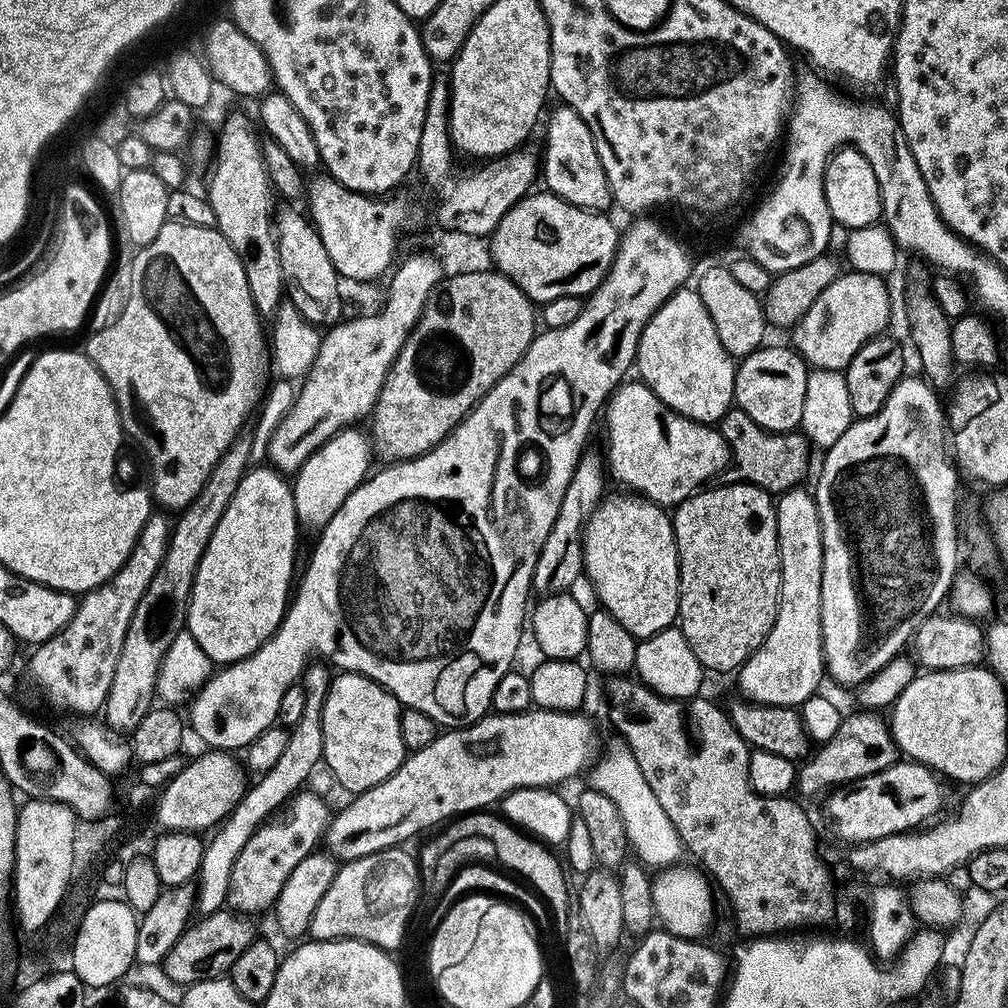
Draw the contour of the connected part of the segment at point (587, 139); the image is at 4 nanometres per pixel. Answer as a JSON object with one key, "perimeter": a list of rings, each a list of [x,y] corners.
{"perimeter":[[[559,106],[552,112],[548,120],[548,133],[544,136],[544,144],[548,149],[542,152],[542,180],[545,180],[547,191],[561,196],[579,208],[589,208],[592,212],[604,212],[613,207],[612,191],[606,178],[606,170],[602,170],[602,158],[598,158],[598,150],[586,122],[578,118],[572,108]]]}

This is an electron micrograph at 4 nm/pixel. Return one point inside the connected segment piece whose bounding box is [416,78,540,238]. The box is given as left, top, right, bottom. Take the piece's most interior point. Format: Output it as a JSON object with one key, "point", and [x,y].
{"point":[474,203]}

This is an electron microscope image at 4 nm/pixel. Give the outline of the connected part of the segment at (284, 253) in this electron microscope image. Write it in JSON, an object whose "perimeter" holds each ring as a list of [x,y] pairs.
{"perimeter":[[[284,206],[275,215],[274,227],[287,299],[298,309],[304,320],[317,326],[335,323],[338,316],[332,312],[342,304],[338,295],[341,279],[314,225],[299,209]]]}

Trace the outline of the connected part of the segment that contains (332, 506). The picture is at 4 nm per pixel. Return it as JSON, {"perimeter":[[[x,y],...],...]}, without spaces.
{"perimeter":[[[356,428],[341,429],[332,436],[318,451],[308,456],[306,462],[295,475],[293,487],[293,499],[295,500],[295,514],[301,527],[314,526],[323,529],[336,514],[343,509],[344,502],[352,494],[354,489],[360,487],[364,482],[368,468],[364,462],[350,462],[348,456],[352,455],[354,448],[360,444],[360,434]]]}

